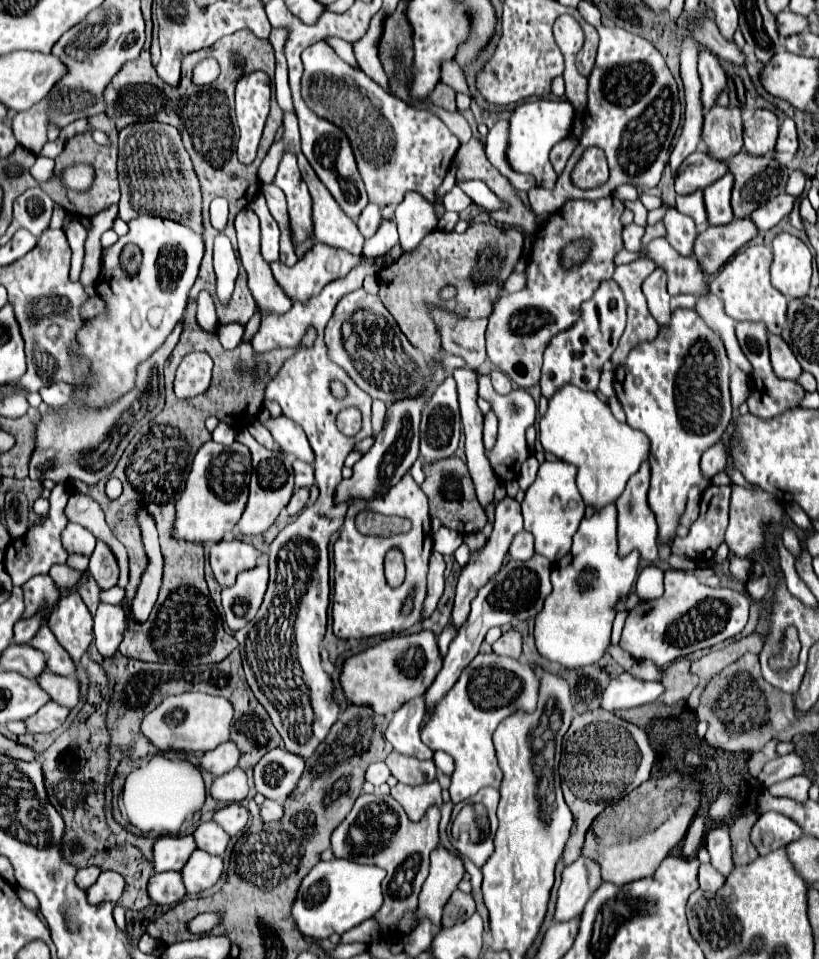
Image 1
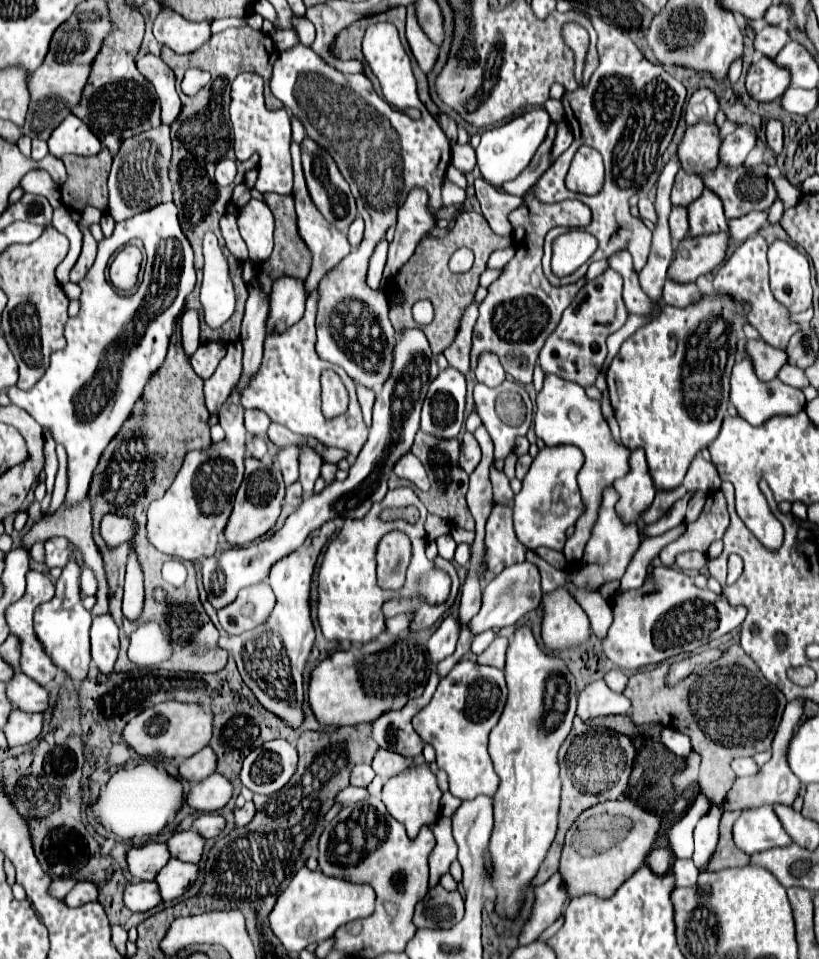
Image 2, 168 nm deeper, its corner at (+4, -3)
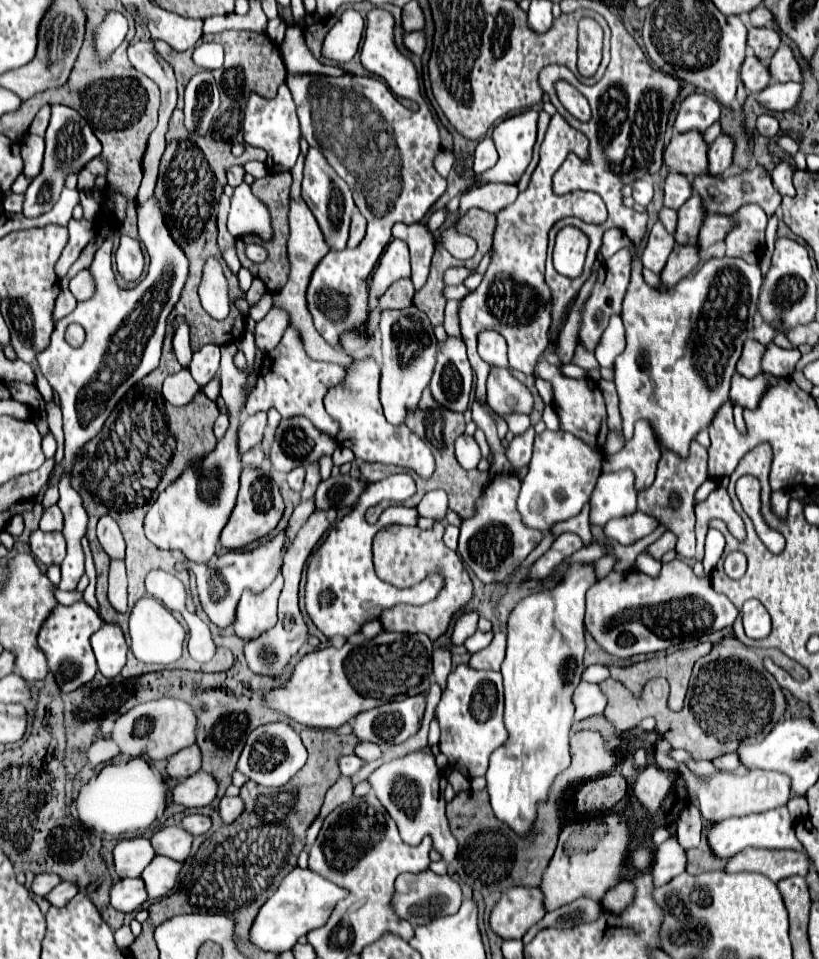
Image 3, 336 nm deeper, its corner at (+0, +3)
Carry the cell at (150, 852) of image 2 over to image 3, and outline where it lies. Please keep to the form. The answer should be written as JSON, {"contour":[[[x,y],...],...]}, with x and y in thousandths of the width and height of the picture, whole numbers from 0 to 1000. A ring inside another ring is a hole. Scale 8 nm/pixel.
{"contour":[[[178,873],[149,875],[142,879],[137,894],[139,894],[139,906],[147,917],[171,914],[173,906],[188,896],[188,885]]]}

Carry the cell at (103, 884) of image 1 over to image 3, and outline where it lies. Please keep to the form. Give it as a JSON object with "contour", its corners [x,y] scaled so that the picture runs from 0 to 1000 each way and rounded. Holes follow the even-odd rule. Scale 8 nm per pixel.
{"contour":[[[76,919],[76,921],[71,921],[71,925],[66,925],[66,929],[61,929],[61,933],[54,933],[54,937],[56,937],[61,944],[78,946],[93,931],[95,931],[93,923]]]}

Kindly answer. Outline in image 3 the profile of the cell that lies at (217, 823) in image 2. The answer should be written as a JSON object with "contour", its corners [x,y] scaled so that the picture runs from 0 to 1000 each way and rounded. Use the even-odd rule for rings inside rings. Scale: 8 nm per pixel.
{"contour":[[[227,850],[220,860],[222,860],[222,864],[227,864],[232,871],[239,873],[239,871],[247,871],[256,864],[256,852],[252,852],[252,850]]]}

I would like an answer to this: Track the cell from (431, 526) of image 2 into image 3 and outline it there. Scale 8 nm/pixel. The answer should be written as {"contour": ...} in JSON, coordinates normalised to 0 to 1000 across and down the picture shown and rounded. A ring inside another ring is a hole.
{"contour":[[[540,510],[523,512],[523,514],[515,518],[515,522],[508,527],[508,531],[510,531],[510,537],[513,537],[513,539],[525,539],[525,541],[542,543],[545,531],[547,531],[545,512],[540,512]]]}

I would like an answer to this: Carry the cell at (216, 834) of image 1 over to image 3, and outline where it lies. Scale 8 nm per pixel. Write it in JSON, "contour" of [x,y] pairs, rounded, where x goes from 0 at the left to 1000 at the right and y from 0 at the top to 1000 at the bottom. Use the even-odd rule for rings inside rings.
{"contour":[[[198,862],[183,873],[183,879],[190,892],[200,892],[212,898],[225,898],[232,889],[234,875],[237,873],[232,873],[232,869],[222,862]]]}

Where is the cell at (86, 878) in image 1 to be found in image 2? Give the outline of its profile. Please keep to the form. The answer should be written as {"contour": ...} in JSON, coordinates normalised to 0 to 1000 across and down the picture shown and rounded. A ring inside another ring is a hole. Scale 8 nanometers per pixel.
{"contour":[[[66,917],[63,923],[61,923],[61,931],[63,931],[66,935],[71,935],[71,937],[78,937],[81,931],[83,931],[93,921],[95,921],[95,919],[90,919],[90,917]]]}

